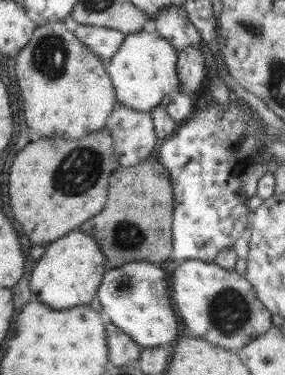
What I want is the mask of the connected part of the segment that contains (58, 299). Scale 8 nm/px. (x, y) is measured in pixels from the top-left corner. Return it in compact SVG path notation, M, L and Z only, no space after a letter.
M75 229L53 240L46 246L45 254L35 265L29 277L29 289L34 298L53 309L69 309L76 305L88 305L97 295L106 267L105 256L92 235Z

